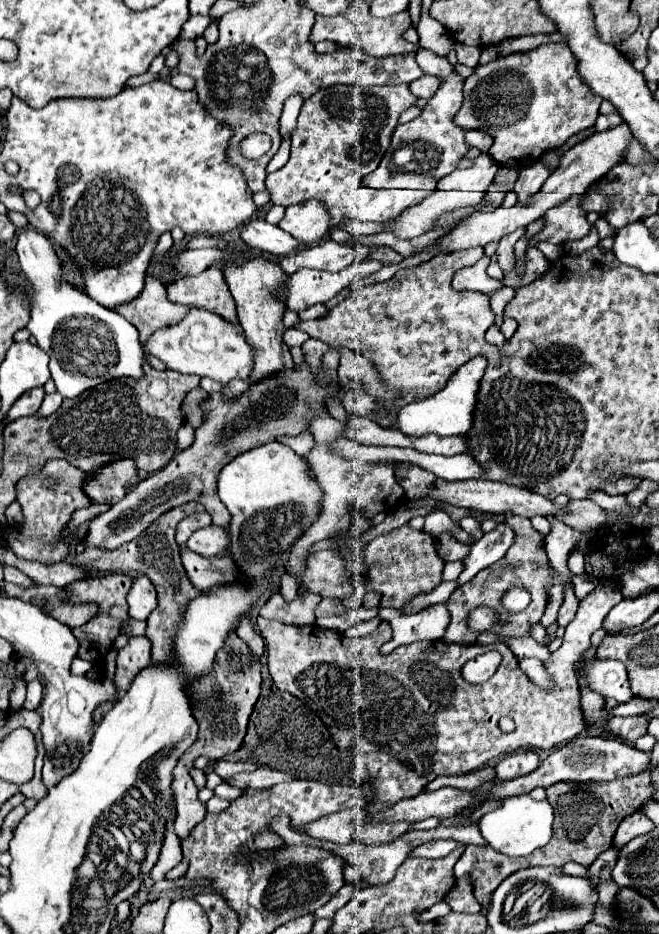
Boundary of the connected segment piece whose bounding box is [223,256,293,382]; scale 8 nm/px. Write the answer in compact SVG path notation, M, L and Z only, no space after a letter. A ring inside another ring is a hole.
M255 256L241 264L225 266L223 274L225 274L225 280L237 302L237 318L247 336L247 344L251 344L251 348L255 348L255 364L253 364L249 380L259 382L261 378L277 376L281 370L291 370L293 360L289 354L289 346L281 340L281 334L285 330L285 326L283 326L285 304L273 294L273 288L281 286L287 280L287 274L283 274L283 270L275 262L255 258Z

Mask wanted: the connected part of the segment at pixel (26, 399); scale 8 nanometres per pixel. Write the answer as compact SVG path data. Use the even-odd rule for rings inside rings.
M33 388L31 392L25 392L23 396L19 396L19 400L15 400L15 404L11 406L7 418L3 420L3 426L9 424L11 420L21 418L21 416L33 416L39 410L43 398L45 398L45 390L43 388Z

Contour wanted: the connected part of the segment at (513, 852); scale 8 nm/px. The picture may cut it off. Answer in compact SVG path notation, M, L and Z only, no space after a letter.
M519 794L513 798L505 798L501 802L501 806L497 806L495 810L487 812L479 822L479 830L483 840L487 840L487 844L491 848L495 848L497 852L511 856L511 858L519 858L519 856L527 856L537 848L543 848L549 840L551 840L551 824L553 824L553 808L547 800L539 802L533 800L529 794Z

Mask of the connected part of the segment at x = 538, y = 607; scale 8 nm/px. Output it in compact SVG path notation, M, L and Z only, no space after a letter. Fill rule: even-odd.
M511 516L511 518L505 520L505 524L511 526L511 530L515 532L515 540L513 540L511 548L507 550L505 558L501 558L499 562L481 570L471 582L459 586L451 594L451 598L449 598L451 624L449 624L449 628L443 636L445 642L453 642L453 644L475 644L477 642L477 634L471 632L469 626L467 626L467 614L481 604L497 610L497 614L503 618L505 624L497 624L495 628L491 628L491 630L497 630L501 636L527 636L529 626L535 624L541 618L543 608L547 604L547 592L549 592L549 586L551 586L551 570L549 570L549 560L547 560L547 554L545 554L545 548L543 548L543 536L531 526L531 520L523 518L523 516ZM513 586L523 586L531 594L529 606L523 612L517 612L517 614L507 612L501 606L501 596Z

